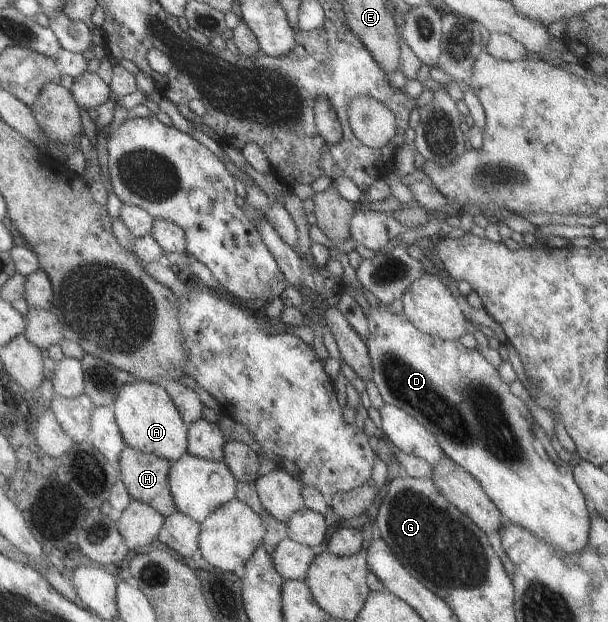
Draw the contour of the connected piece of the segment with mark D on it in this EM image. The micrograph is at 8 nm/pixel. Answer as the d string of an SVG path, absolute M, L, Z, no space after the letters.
M366 291L365 293L370 300L369 308L364 310L368 322L368 334L365 338L366 348L369 359L371 360L372 380L377 387L377 391L381 394L383 401L385 401L386 404L394 405L405 410L407 414L411 414L412 418L421 422L429 432L433 432L435 437L439 440L441 449L445 452L446 457L453 460L456 464L459 464L459 466L468 474L471 474L471 476L483 486L485 494L489 496L491 503L495 504L495 507L501 512L502 518L506 522L517 524L517 526L521 526L521 528L533 532L539 540L543 540L543 544L551 544L553 548L557 548L557 550L561 550L561 552L565 552L565 554L581 552L581 550L587 546L587 542L589 542L589 528L592 518L586 508L585 498L574 482L572 470L576 460L566 462L559 458L557 444L554 444L551 438L547 437L547 434L545 434L541 426L534 421L530 410L526 407L523 400L511 393L510 385L503 382L498 370L486 360L478 349L465 348L458 340L442 340L424 334L417 330L417 328L414 328L414 325L405 317L403 312L401 312L401 314L393 314L389 310L389 304L380 302Z

